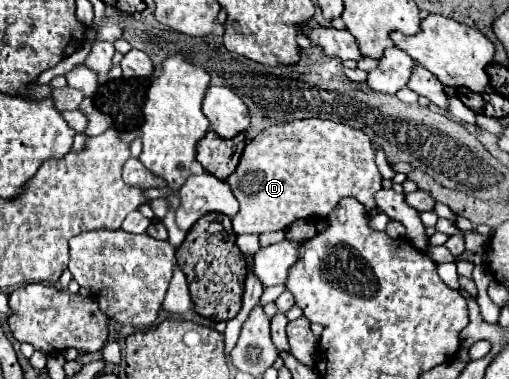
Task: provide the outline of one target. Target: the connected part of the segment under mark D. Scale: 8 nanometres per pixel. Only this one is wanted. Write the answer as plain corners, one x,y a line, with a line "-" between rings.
308,118
294,120
282,126
270,126
266,132
260,132
242,152
236,172
228,178
232,194
240,202
240,212
234,216
232,226
236,234
262,234
288,228
294,220
320,220
326,218
344,196
352,196
364,204
366,212
376,208
374,194
382,188
382,176
374,162
374,148
364,136
362,130
354,130
346,124

